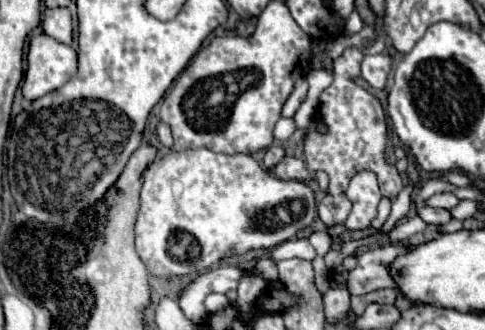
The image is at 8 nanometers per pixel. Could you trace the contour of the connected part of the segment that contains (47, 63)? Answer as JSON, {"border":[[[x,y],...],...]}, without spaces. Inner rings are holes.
{"border":[[[37,34],[29,42],[27,72],[23,80],[23,96],[37,100],[77,74],[77,52],[53,40],[47,34]]]}

